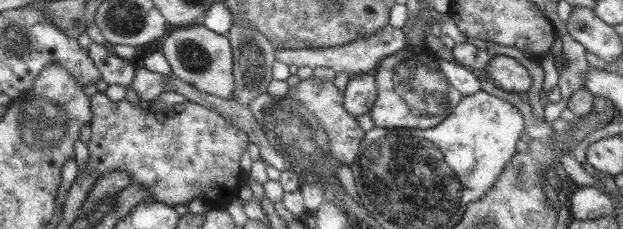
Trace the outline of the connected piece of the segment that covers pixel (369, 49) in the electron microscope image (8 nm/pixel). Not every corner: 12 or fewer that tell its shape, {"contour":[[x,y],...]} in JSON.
{"contour":[[388,24],[369,39],[339,47],[278,49],[285,65],[373,73],[407,47],[401,27]]}

